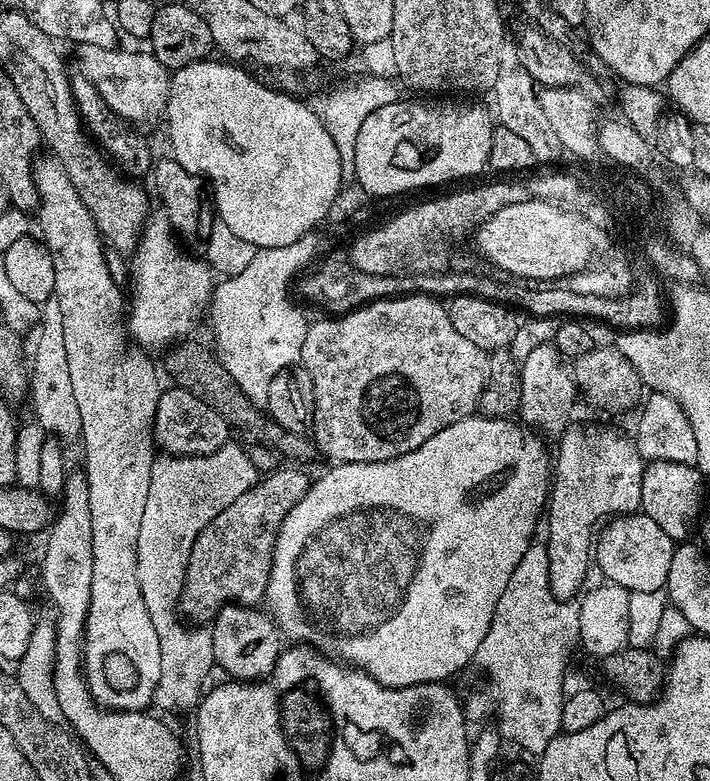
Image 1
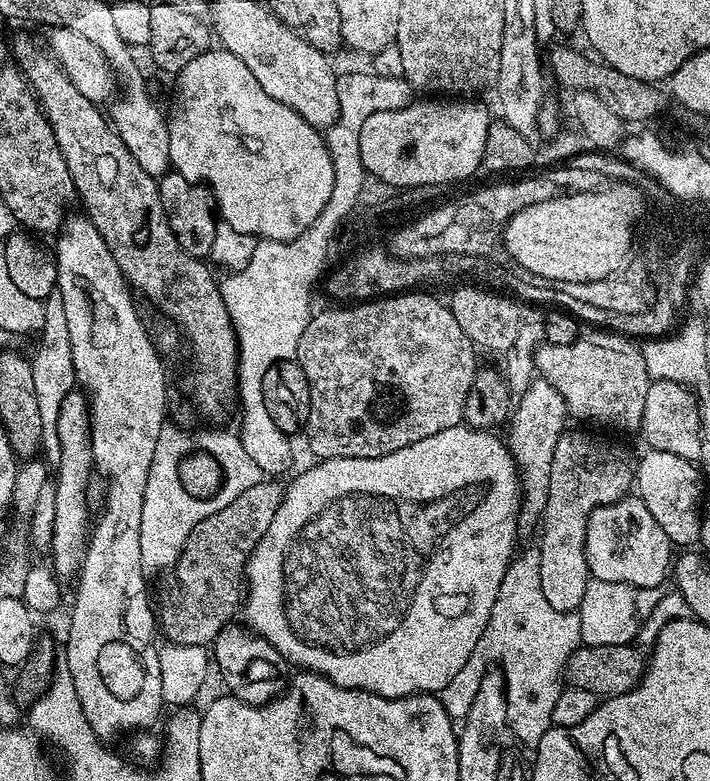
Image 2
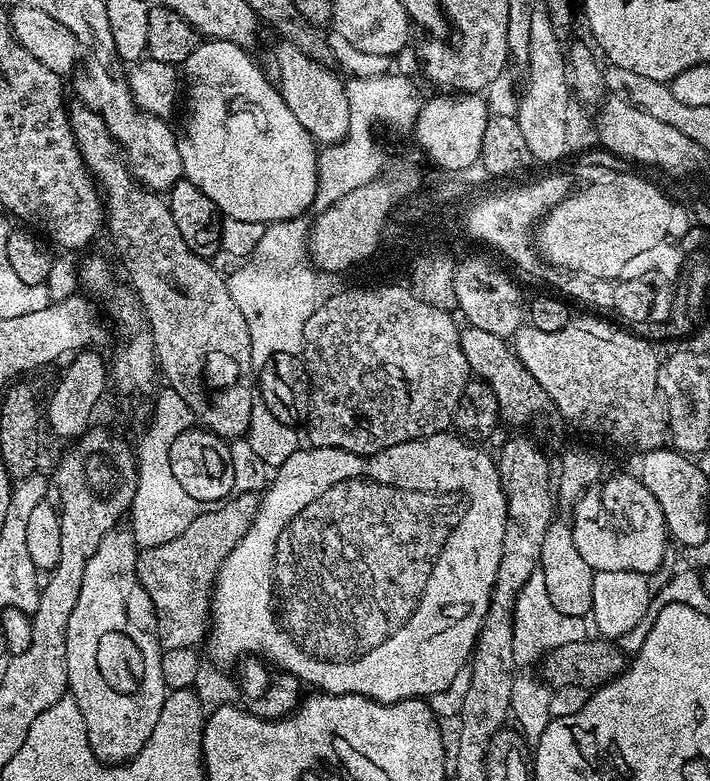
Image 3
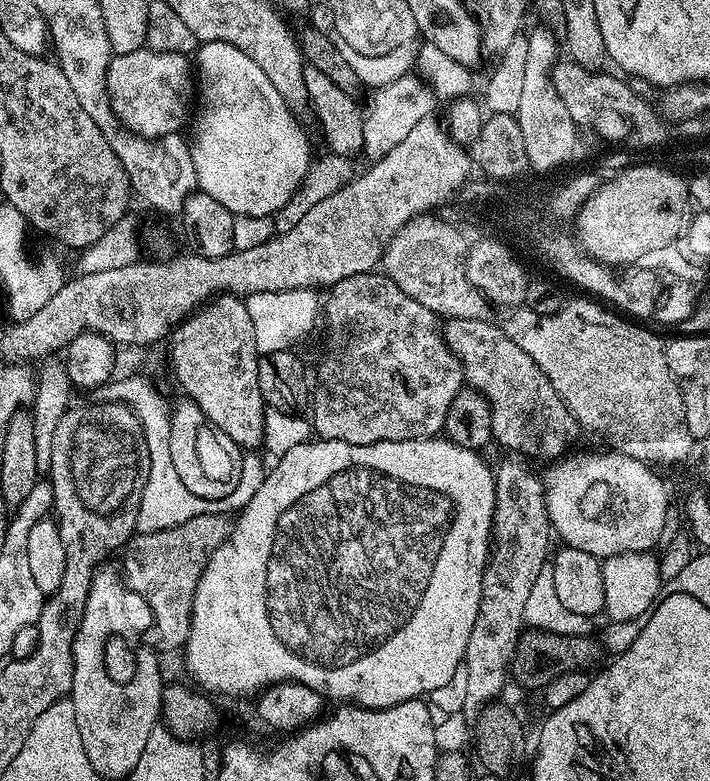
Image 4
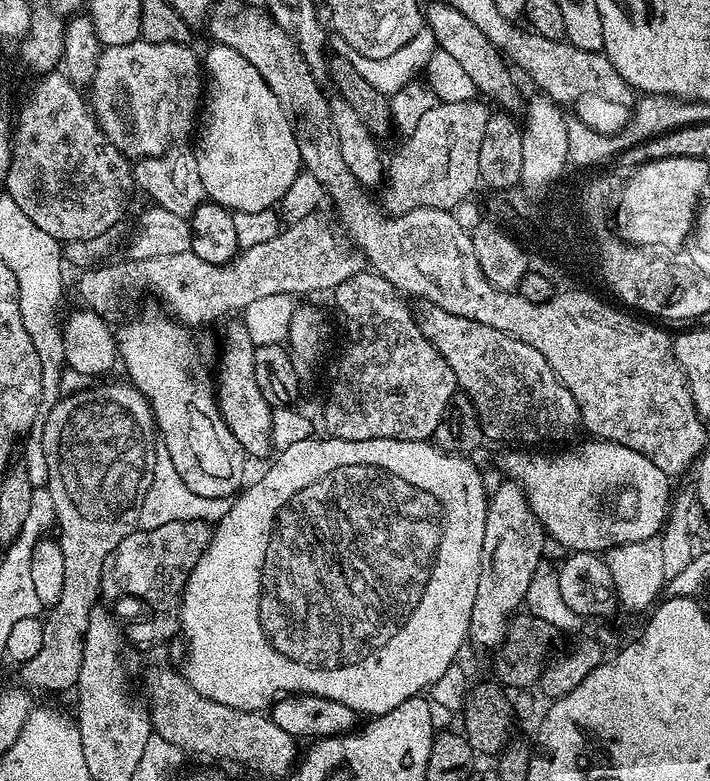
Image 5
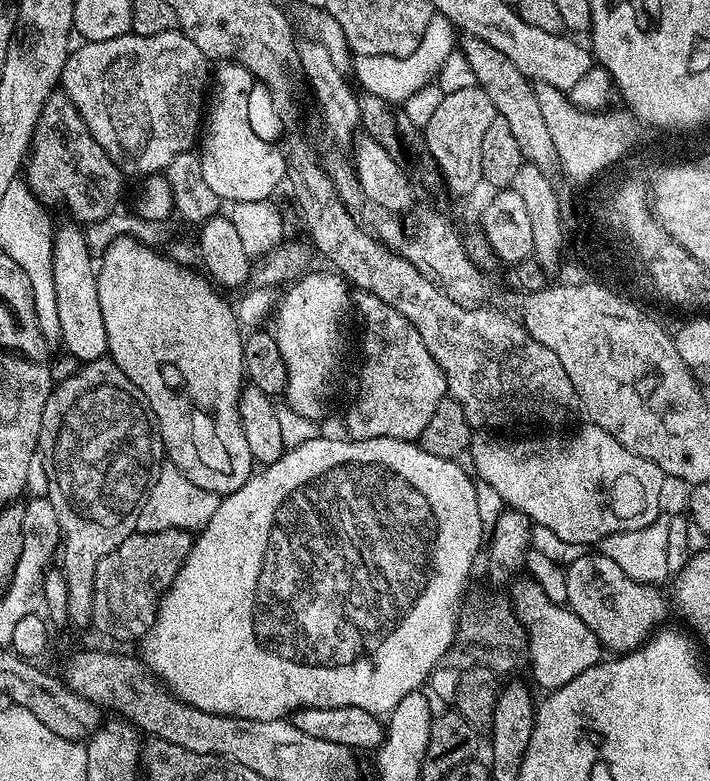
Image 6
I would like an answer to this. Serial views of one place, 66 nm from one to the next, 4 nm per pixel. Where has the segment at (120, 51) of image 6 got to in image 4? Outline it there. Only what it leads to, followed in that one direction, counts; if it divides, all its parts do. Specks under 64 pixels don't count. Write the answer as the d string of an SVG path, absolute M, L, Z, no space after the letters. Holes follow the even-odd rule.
M142 47L133 53L113 55L106 74L108 97L112 103L112 112L120 119L127 131L155 138L157 136L175 136L180 127L188 120L188 107L194 104L194 68L188 56L156 52L153 48Z

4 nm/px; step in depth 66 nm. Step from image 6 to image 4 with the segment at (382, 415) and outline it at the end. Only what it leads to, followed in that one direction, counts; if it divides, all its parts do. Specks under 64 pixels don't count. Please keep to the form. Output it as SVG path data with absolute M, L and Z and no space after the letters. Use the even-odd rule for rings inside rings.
M373 270L370 272L363 272L362 274L354 274L354 278L342 278L342 282L333 284L331 288L327 289L326 299L322 304L322 324L328 327L328 333L324 336L324 357L320 360L320 365L316 368L316 384L314 380L314 387L310 392L310 423L314 429L315 435L321 440L337 440L338 442L350 442L354 446L366 446L367 444L374 444L376 442L398 442L399 440L427 440L429 438L436 438L443 433L444 423L446 422L446 410L450 410L450 402L454 402L454 394L458 394L458 390L465 387L466 381L464 379L464 371L460 365L460 360L450 349L444 340L442 331L441 317L436 313L431 312L426 306L422 306L422 302L414 302L414 298L410 298L410 294L406 294L395 282L388 279L387 276L381 274L379 271Z

